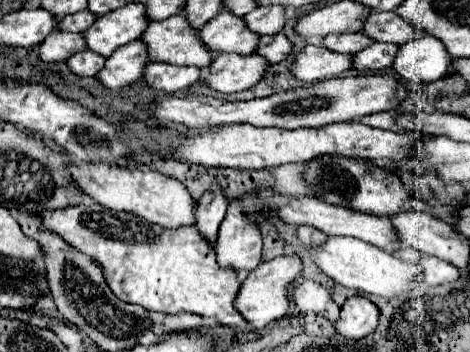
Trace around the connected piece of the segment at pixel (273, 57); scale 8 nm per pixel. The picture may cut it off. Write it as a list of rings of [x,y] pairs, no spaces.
[[[280,32],[280,34],[272,34],[272,36],[262,36],[258,54],[262,54],[264,58],[270,58],[270,62],[278,64],[290,56],[292,48],[294,48],[294,44],[286,38],[284,32]]]

